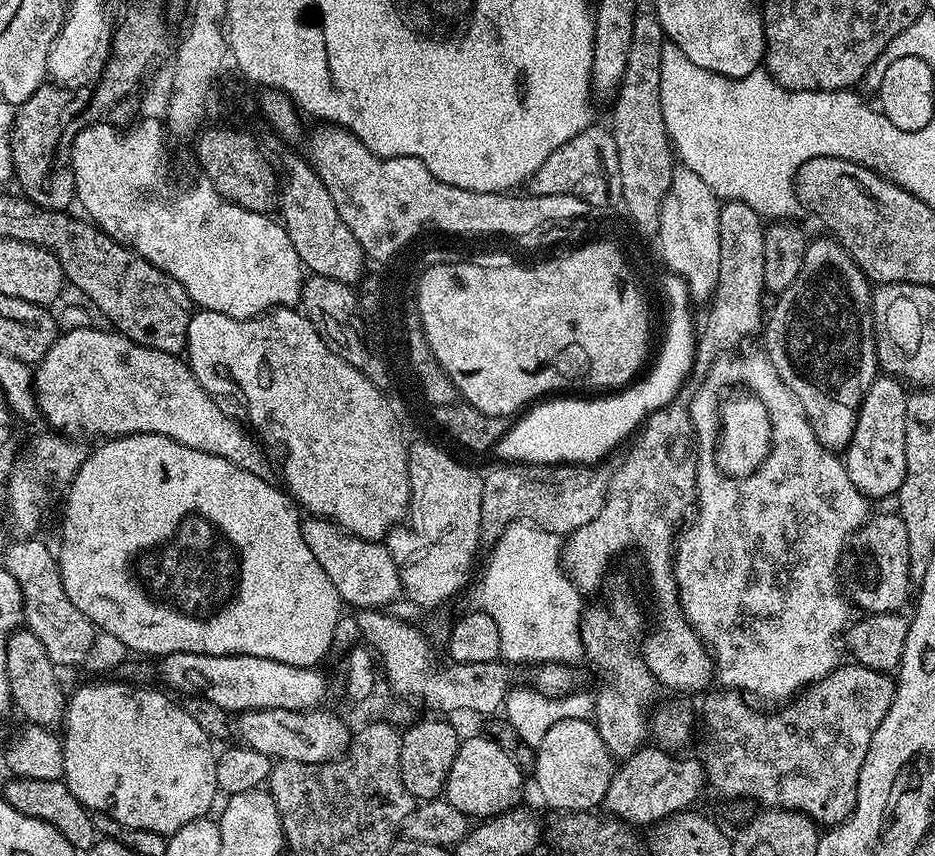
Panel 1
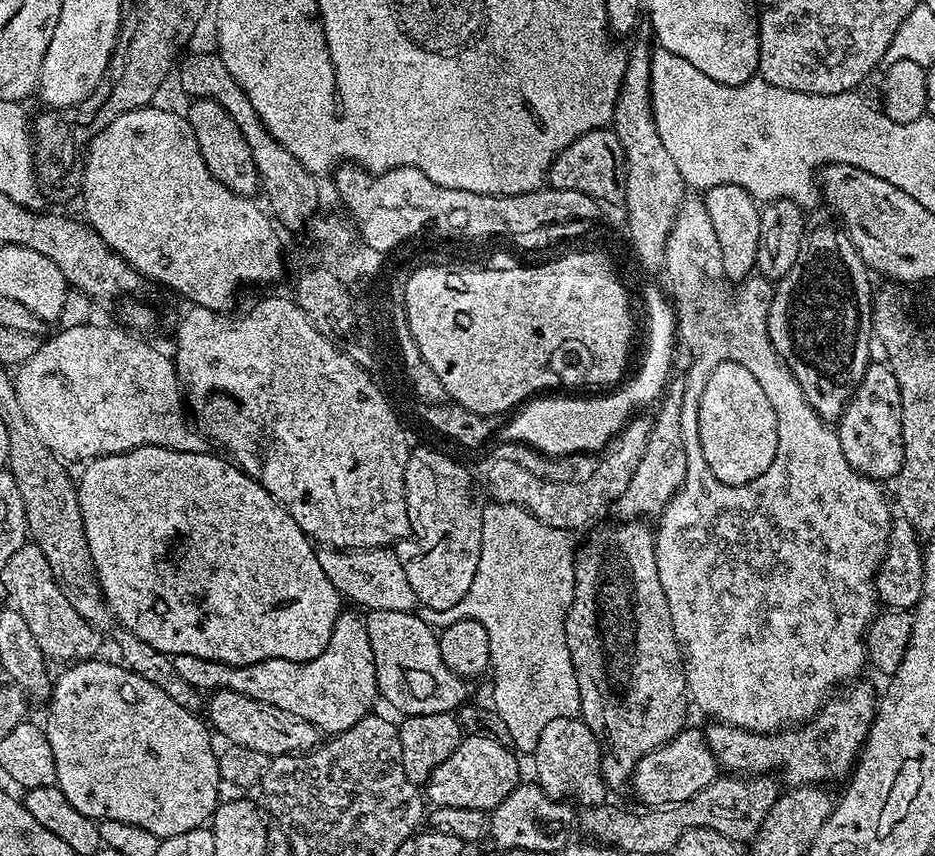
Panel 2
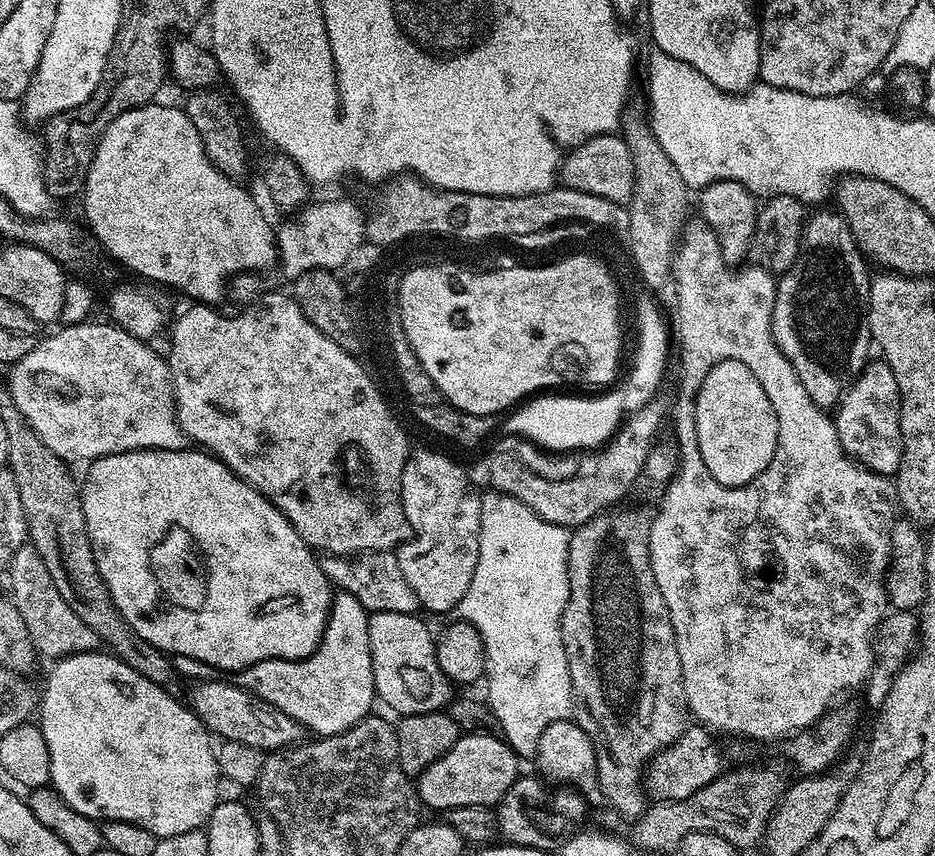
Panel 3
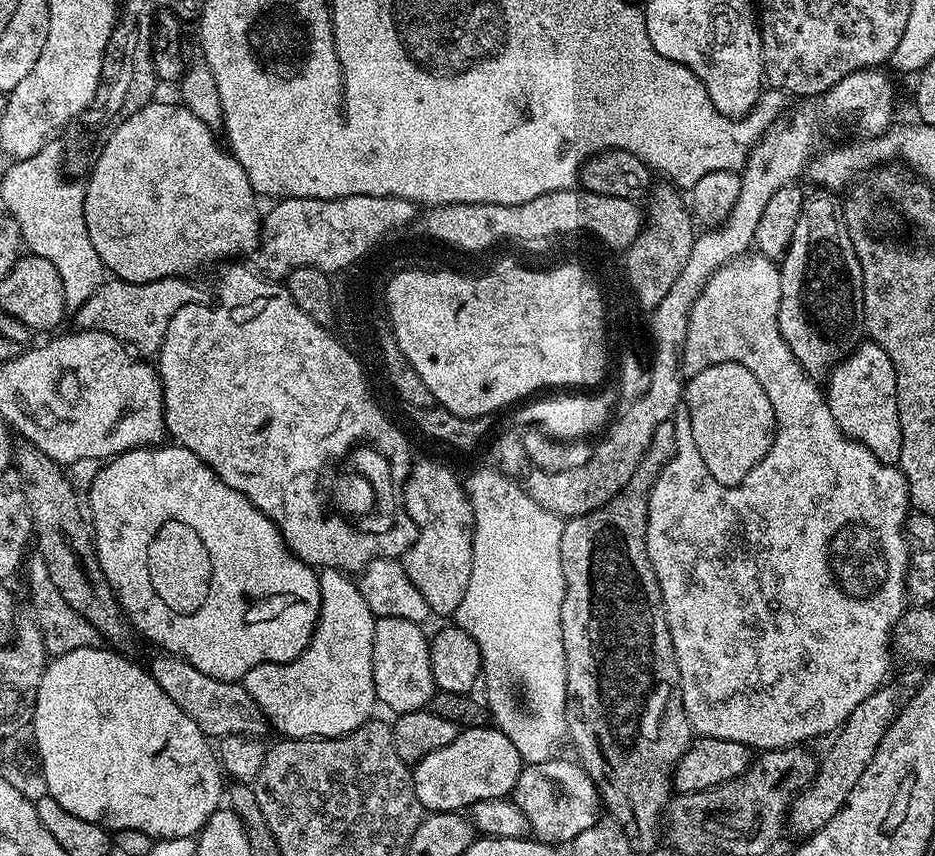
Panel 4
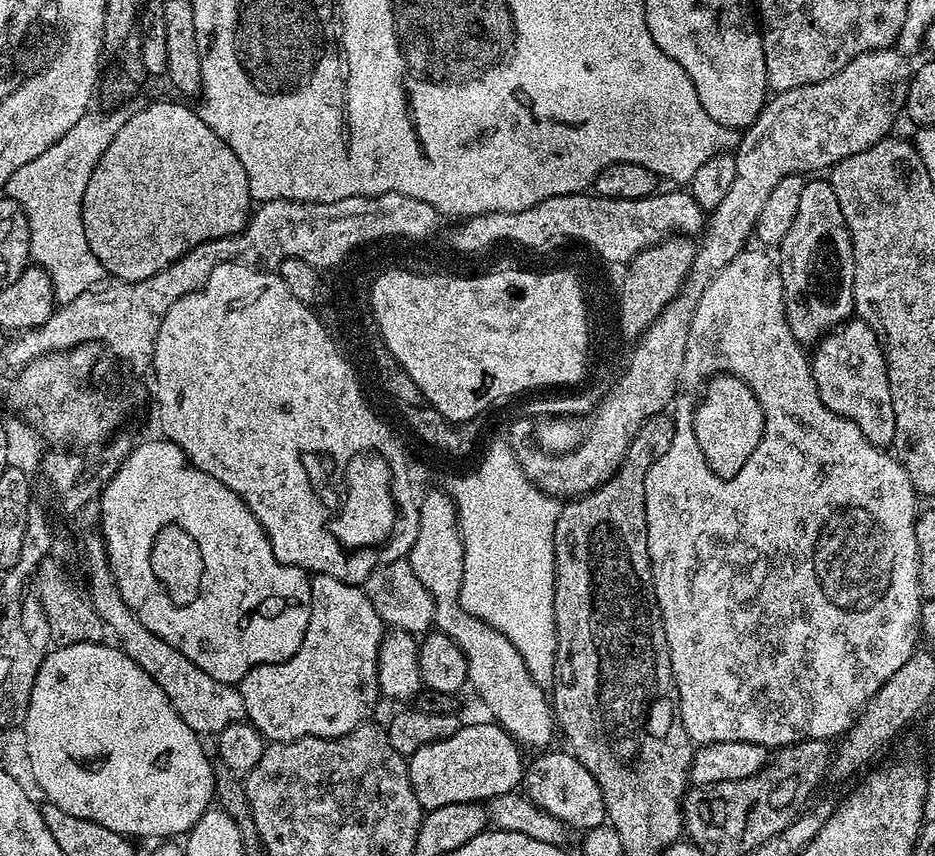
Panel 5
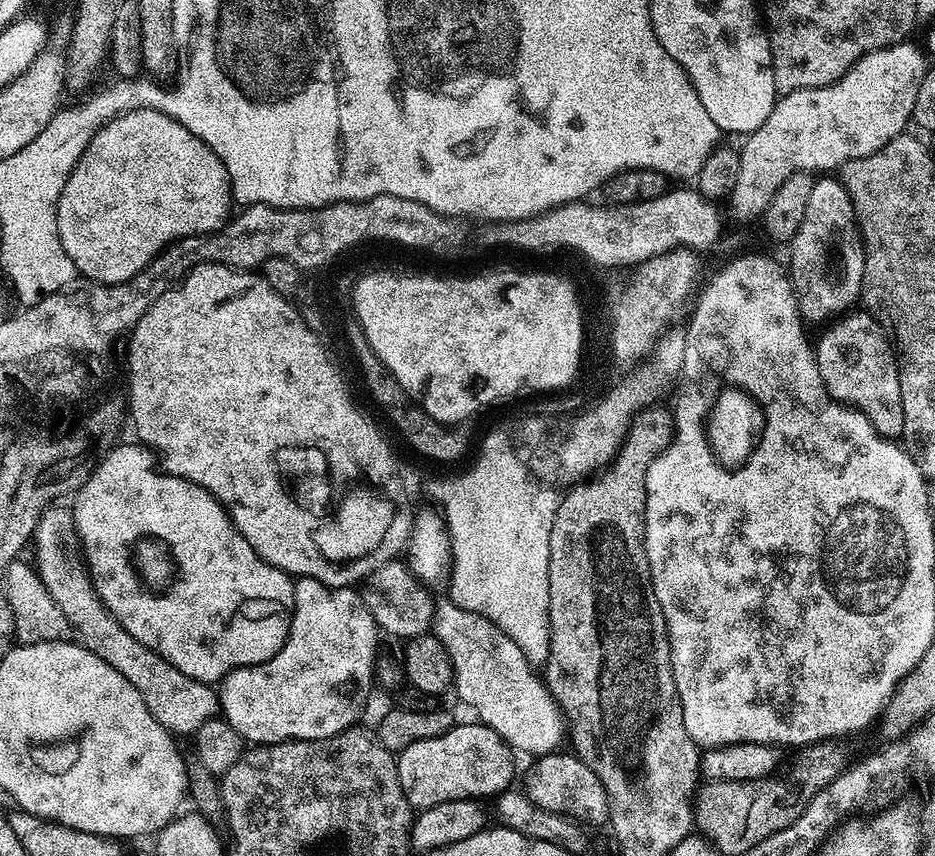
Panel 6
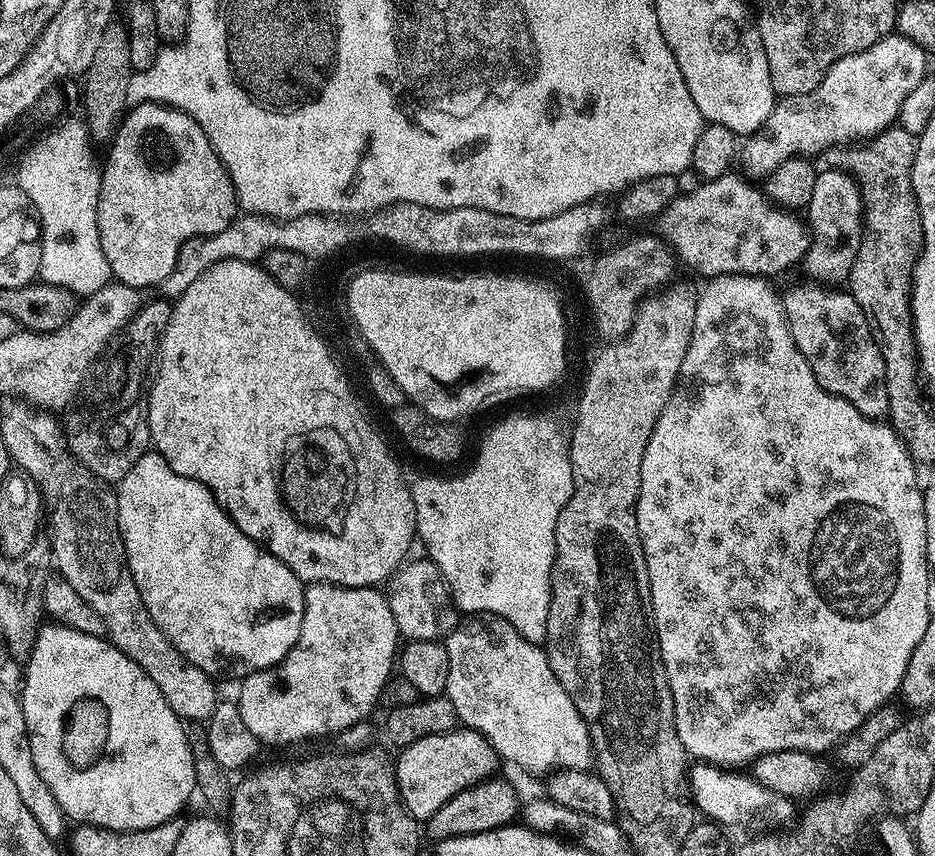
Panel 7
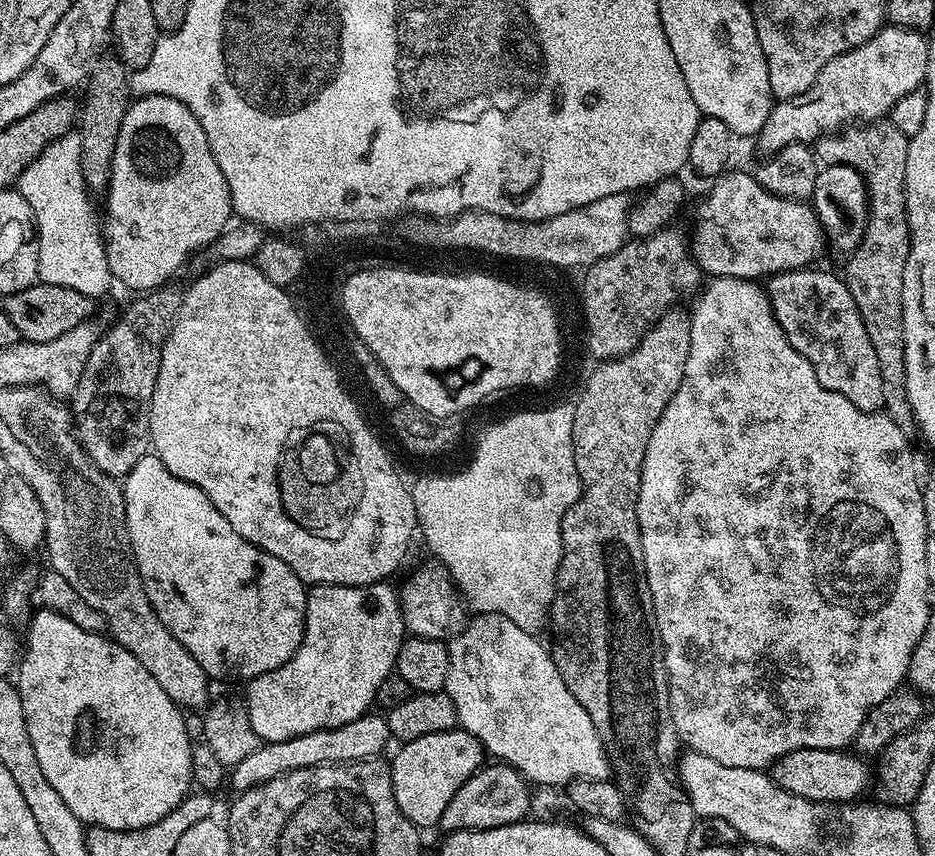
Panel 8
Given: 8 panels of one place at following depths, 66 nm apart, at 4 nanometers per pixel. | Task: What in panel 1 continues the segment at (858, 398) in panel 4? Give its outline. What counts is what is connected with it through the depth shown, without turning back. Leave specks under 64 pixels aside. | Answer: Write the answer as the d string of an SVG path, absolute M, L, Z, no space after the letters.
M880 374L870 386L870 390L866 390L860 410L856 413L854 434L842 459L844 468L850 474L850 482L854 482L854 486L858 486L860 493L873 501L880 500L883 496L895 497L906 478L908 398L909 393L901 381L894 376Z

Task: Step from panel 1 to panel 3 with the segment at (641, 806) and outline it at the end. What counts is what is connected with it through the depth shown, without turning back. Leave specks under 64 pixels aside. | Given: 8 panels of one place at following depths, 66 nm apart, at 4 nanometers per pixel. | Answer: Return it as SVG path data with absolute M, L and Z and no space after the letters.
M689 726L669 748L663 748L646 770L646 788L657 801L681 800L698 794L710 782L714 782L725 771L724 756L720 744L709 729L703 726Z

